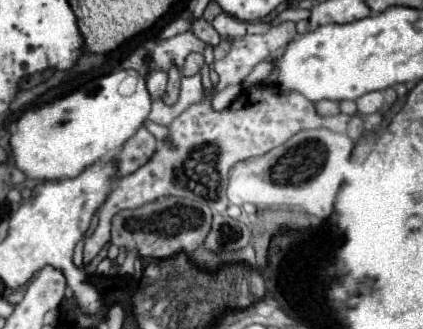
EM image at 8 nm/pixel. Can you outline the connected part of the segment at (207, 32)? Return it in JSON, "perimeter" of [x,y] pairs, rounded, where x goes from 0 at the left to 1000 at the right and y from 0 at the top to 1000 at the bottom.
{"perimeter":[[[468,58],[463,70],[473,70],[473,119],[496,119],[496,137],[501,137],[501,143],[520,131],[515,94],[511,94],[487,58]]]}

